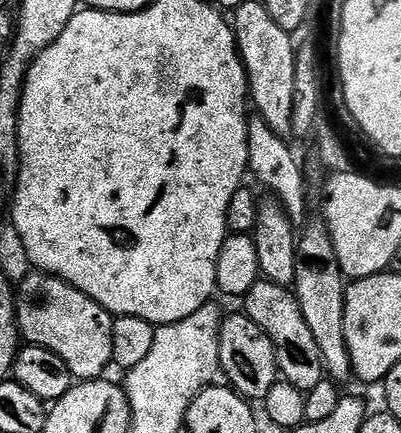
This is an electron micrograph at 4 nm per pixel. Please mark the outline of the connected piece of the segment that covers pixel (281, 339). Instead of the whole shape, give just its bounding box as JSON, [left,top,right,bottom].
[241,278,325,394]

